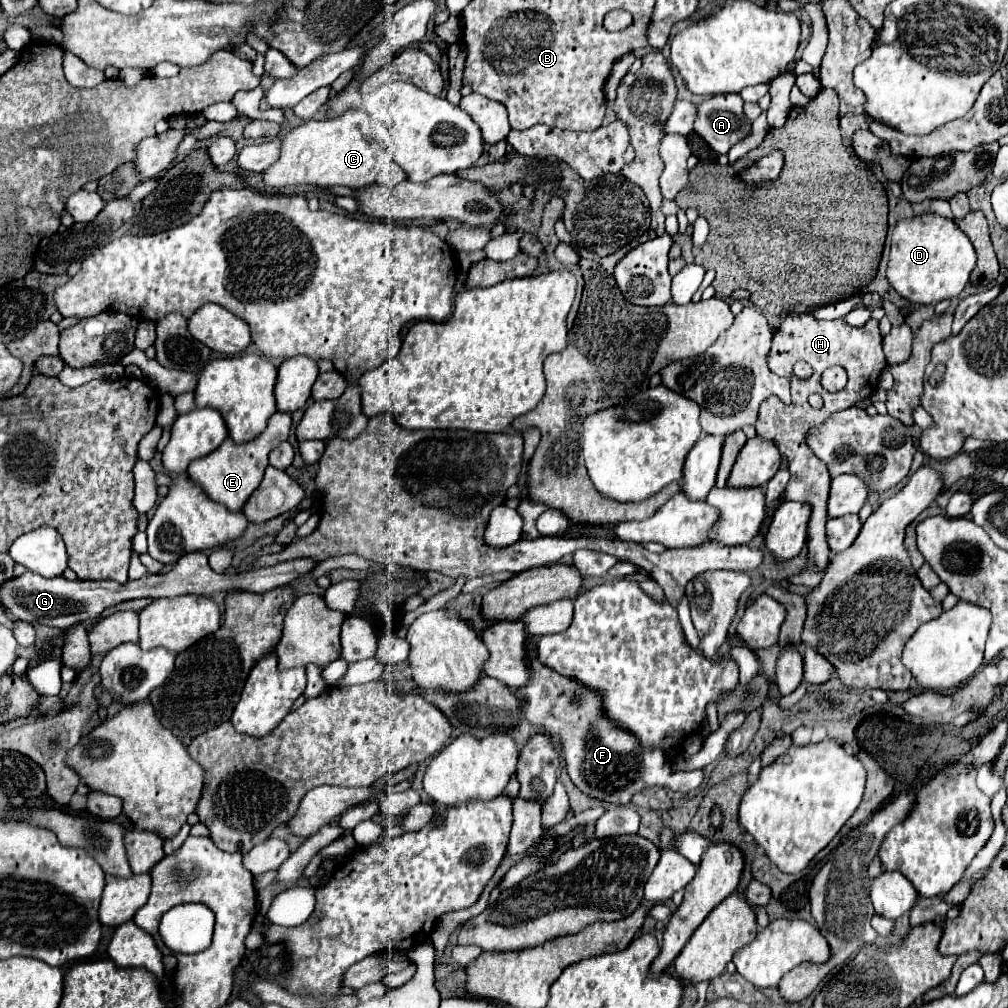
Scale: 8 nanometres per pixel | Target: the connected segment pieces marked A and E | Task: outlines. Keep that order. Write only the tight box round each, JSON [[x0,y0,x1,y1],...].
[[694,95,750,153],[188,413,292,511]]

